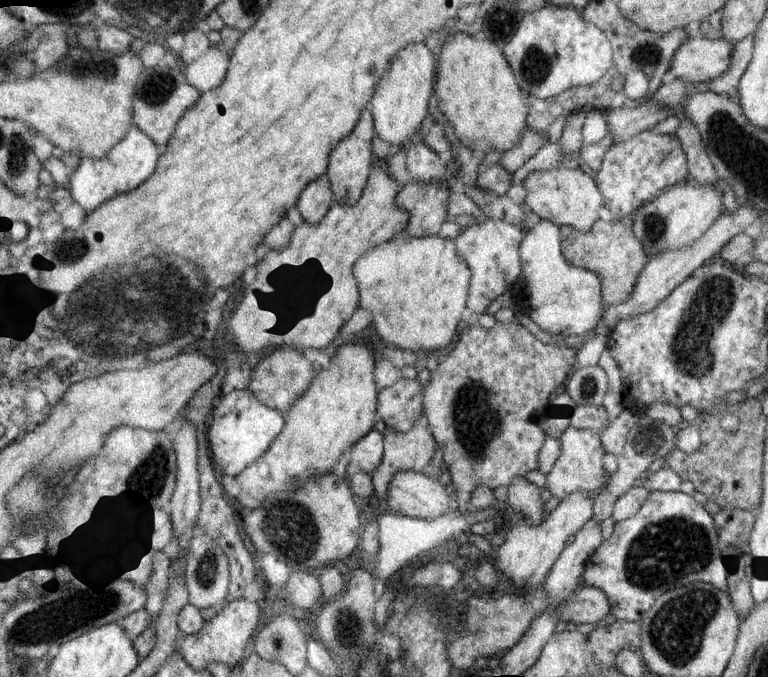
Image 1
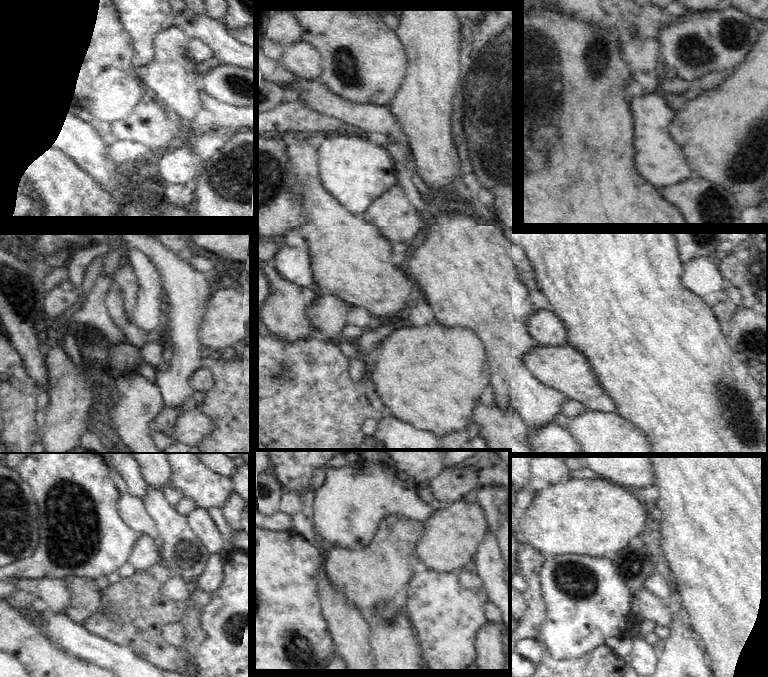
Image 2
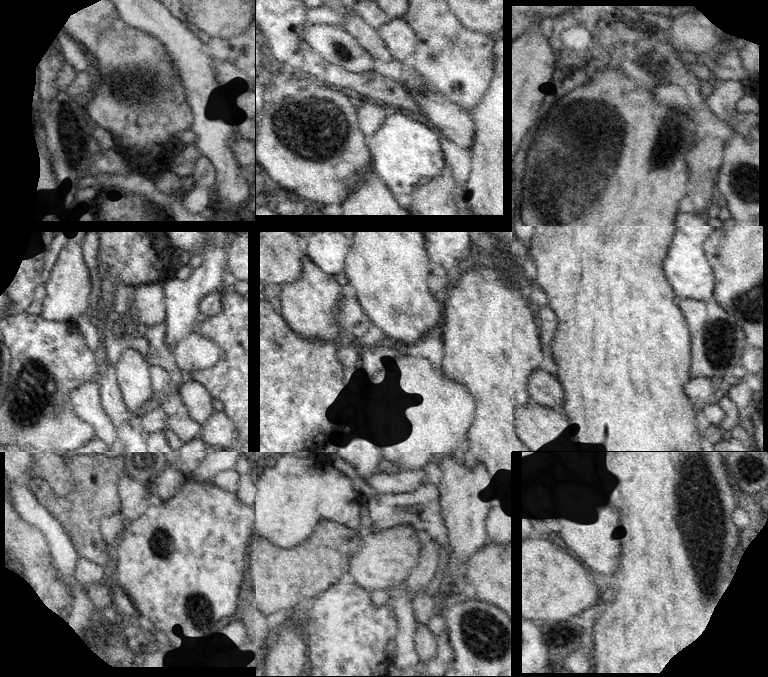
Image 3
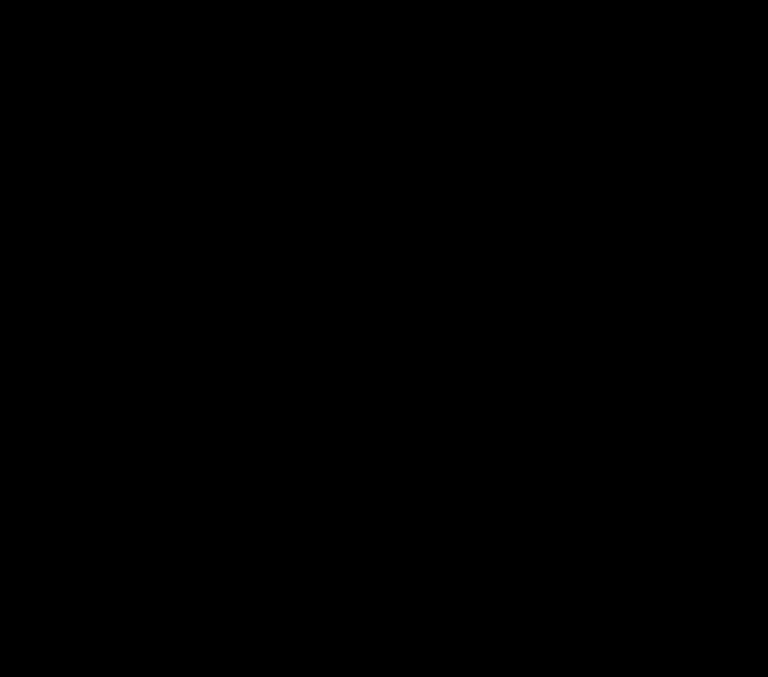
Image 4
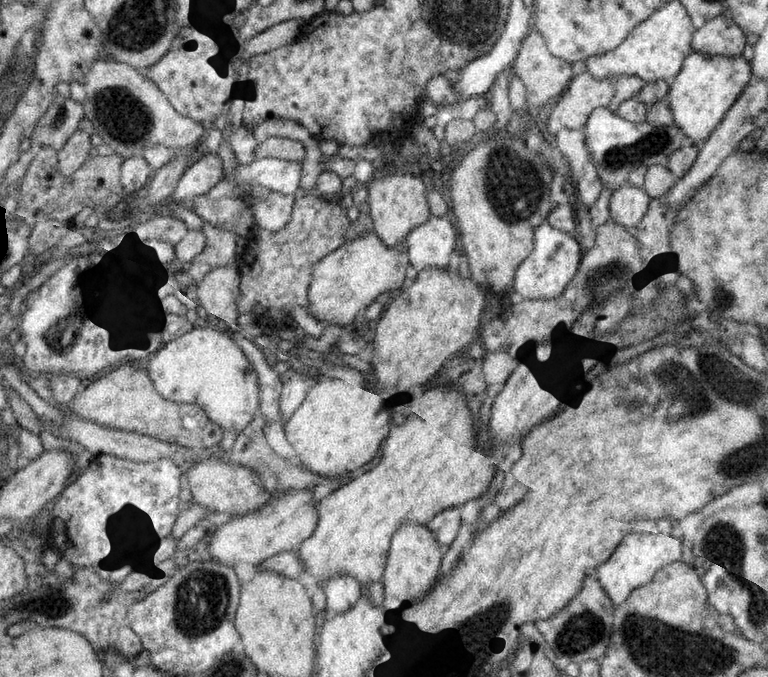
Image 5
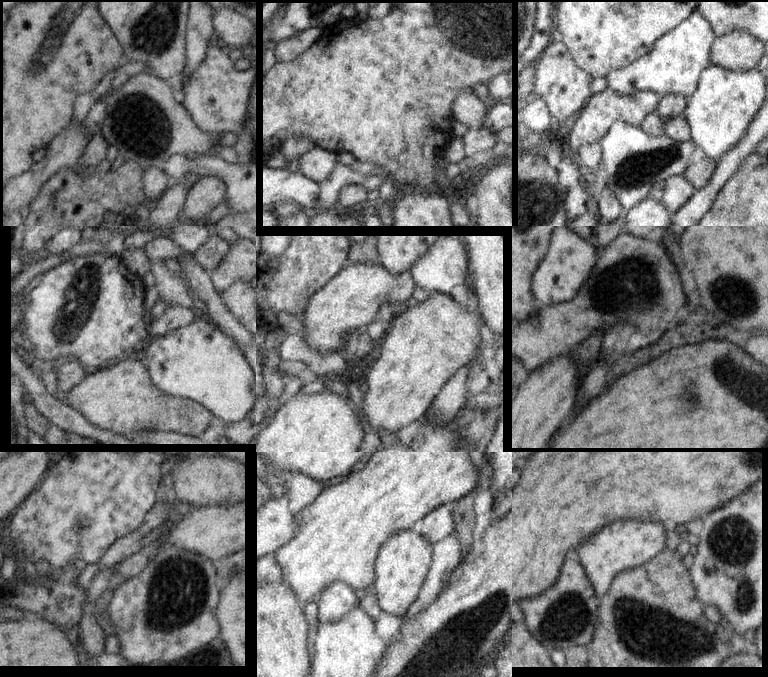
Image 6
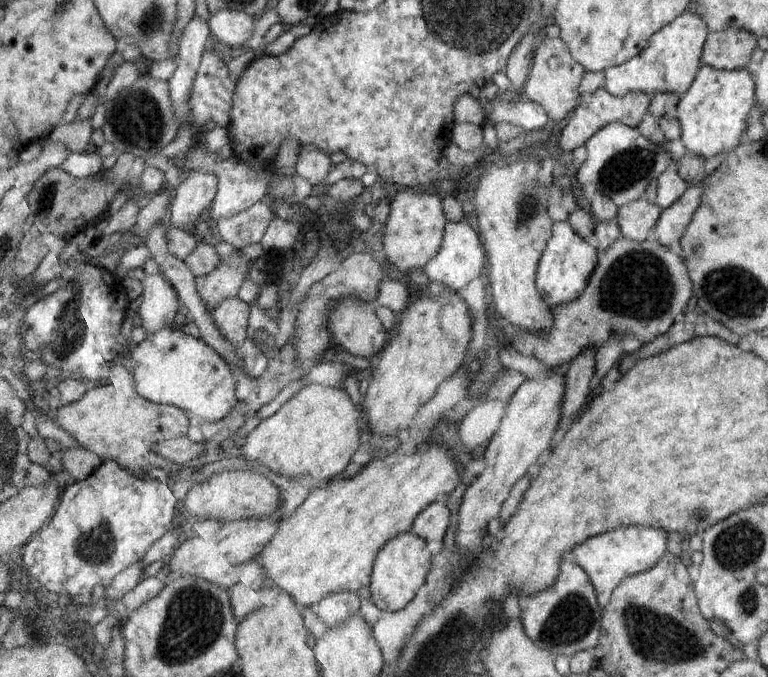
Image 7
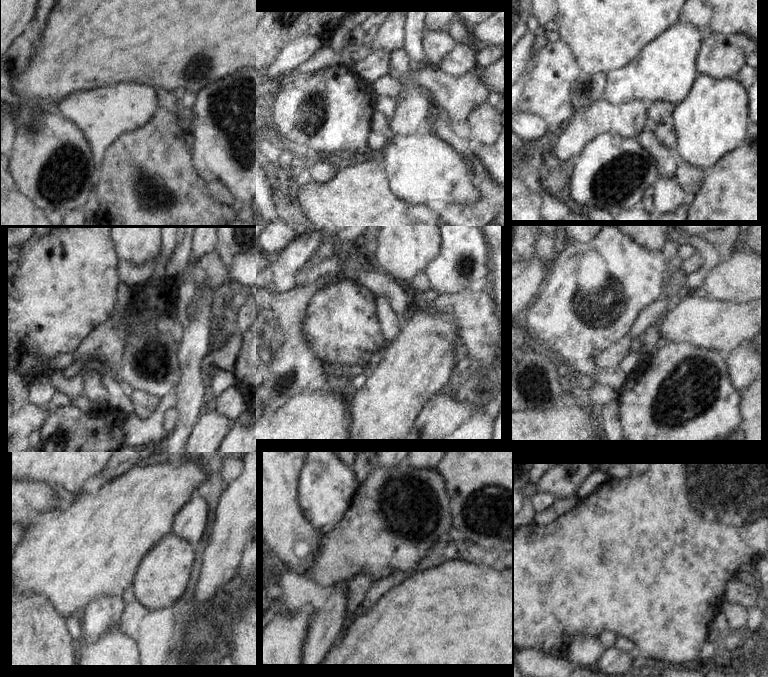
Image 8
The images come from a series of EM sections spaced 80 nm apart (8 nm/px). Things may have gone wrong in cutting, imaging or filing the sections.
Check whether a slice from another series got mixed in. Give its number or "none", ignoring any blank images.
none

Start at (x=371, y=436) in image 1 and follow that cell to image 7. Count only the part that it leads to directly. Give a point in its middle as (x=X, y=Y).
(x=462, y=259)

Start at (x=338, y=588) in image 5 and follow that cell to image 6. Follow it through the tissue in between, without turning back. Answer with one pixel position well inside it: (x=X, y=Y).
(x=339, y=599)

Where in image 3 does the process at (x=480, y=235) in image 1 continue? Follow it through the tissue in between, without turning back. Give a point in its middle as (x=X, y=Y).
(x=355, y=449)

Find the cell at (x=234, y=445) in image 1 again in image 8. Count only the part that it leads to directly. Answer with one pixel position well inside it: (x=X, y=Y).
(x=327, y=488)

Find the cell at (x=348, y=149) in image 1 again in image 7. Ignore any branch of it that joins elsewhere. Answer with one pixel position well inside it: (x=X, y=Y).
(x=399, y=572)

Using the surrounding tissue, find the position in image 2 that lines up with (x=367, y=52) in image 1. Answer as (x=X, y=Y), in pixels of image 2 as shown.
(x=654, y=431)

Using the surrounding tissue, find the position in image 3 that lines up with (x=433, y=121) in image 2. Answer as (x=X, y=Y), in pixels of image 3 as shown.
(x=496, y=137)

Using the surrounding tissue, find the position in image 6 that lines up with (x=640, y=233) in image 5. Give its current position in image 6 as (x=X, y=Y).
(x=650, y=235)

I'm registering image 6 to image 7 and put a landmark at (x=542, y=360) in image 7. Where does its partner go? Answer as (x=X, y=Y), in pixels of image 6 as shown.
(x=546, y=364)

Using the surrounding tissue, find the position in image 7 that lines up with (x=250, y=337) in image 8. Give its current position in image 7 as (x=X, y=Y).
(x=237, y=103)

